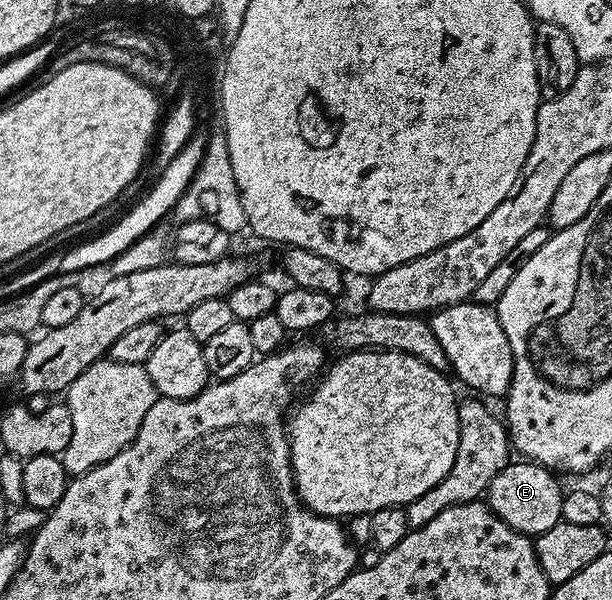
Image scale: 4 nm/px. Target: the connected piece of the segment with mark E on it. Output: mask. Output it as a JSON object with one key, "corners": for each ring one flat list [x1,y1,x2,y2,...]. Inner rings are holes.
{"corners":[[531,461,519,462,509,462,508,467,502,469,502,473,498,473,498,477,494,477,494,481,490,481,486,492,486,502,499,519,506,521,506,525,510,525,510,529,529,537,535,537,546,533,546,529,554,529,554,525,561,522,564,491,562,486,560,487,559,481,555,479,556,475,549,468,541,467,539,463]]}

